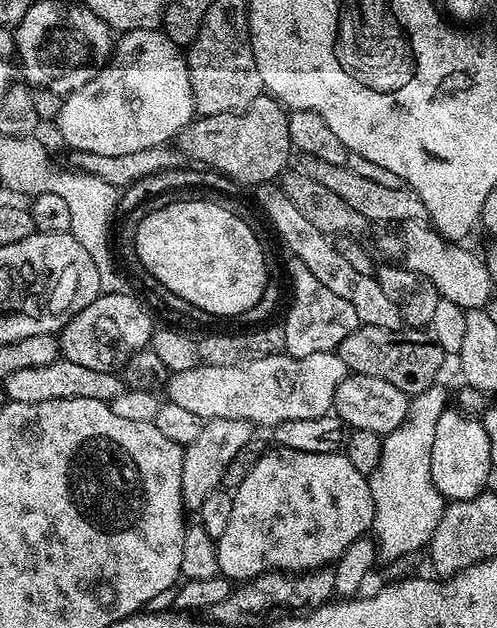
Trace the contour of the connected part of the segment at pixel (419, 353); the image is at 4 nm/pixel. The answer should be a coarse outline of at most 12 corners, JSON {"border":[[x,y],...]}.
{"border":[[360,324],[338,356],[408,396],[436,385],[443,350]]}

